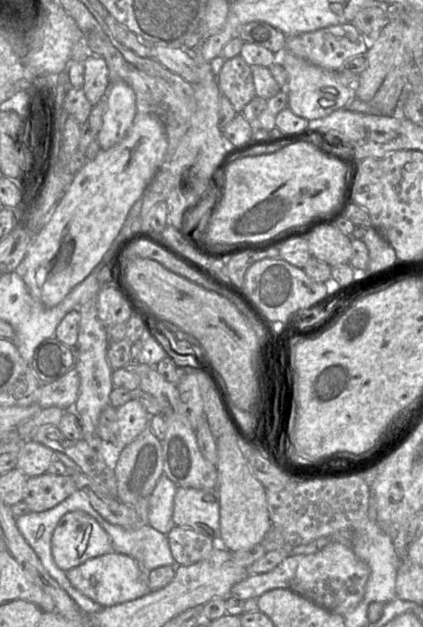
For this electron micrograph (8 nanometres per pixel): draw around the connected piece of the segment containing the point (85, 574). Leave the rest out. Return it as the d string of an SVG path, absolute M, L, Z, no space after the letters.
M111 551L107 554L88 559L81 565L66 571L72 586L83 595L103 607L109 607L139 598L149 589L150 571L140 569L139 563L131 556Z

